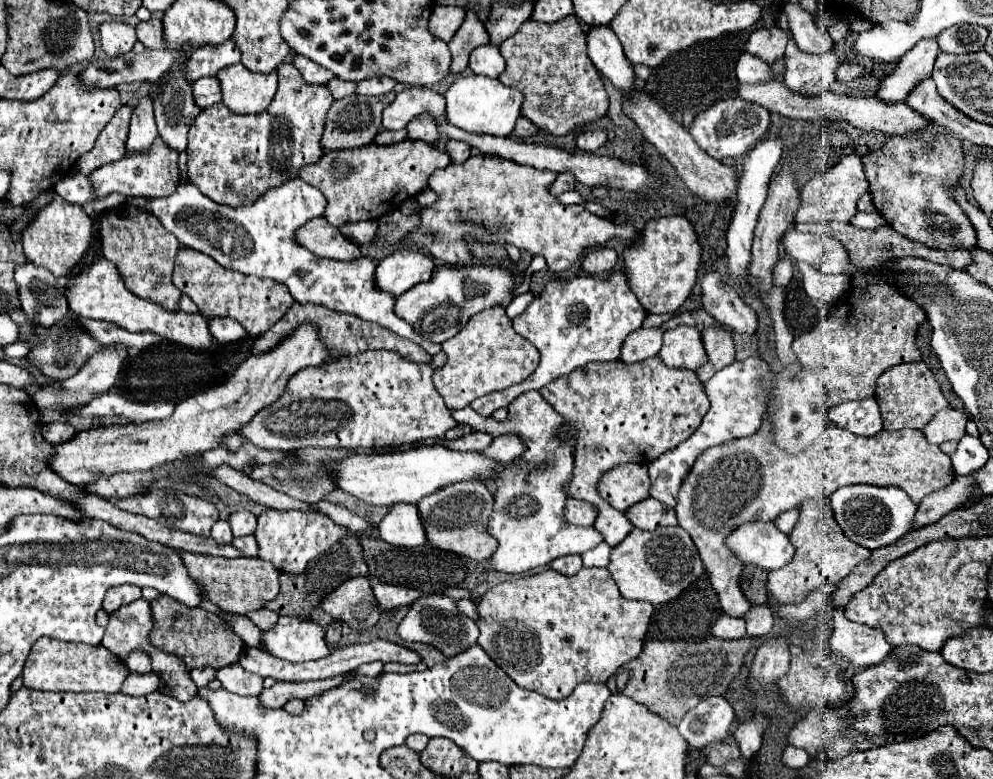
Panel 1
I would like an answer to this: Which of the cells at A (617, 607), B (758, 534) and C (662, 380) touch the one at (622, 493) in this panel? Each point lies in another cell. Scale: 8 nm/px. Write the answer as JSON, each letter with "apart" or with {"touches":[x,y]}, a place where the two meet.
{"A":"apart","B":"apart","C":{"touches":[608,470]}}

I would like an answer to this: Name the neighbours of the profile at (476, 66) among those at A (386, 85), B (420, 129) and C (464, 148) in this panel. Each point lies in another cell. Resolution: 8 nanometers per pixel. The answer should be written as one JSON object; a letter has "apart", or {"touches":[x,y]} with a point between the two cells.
{"A":"apart","B":"apart","C":"apart"}

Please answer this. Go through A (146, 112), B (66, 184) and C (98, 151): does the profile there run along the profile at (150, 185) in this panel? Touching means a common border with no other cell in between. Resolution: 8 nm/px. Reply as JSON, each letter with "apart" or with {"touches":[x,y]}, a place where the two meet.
{"A":{"touches":[143,153]},"B":{"touches":[91,187]},"C":{"touches":[107,164]}}

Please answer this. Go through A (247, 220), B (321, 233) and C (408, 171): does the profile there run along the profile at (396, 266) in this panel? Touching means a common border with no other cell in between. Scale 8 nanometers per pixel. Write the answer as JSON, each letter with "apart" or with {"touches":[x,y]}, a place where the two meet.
{"A":{"touches":[380,287]},"B":"apart","C":"apart"}

